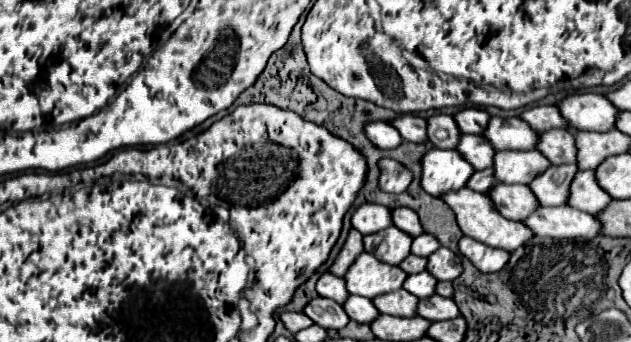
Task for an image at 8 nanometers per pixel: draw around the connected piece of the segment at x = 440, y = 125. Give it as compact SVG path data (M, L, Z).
M434 114L428 118L428 142L434 148L452 150L452 148L456 148L458 138L460 138L460 130L452 116Z

